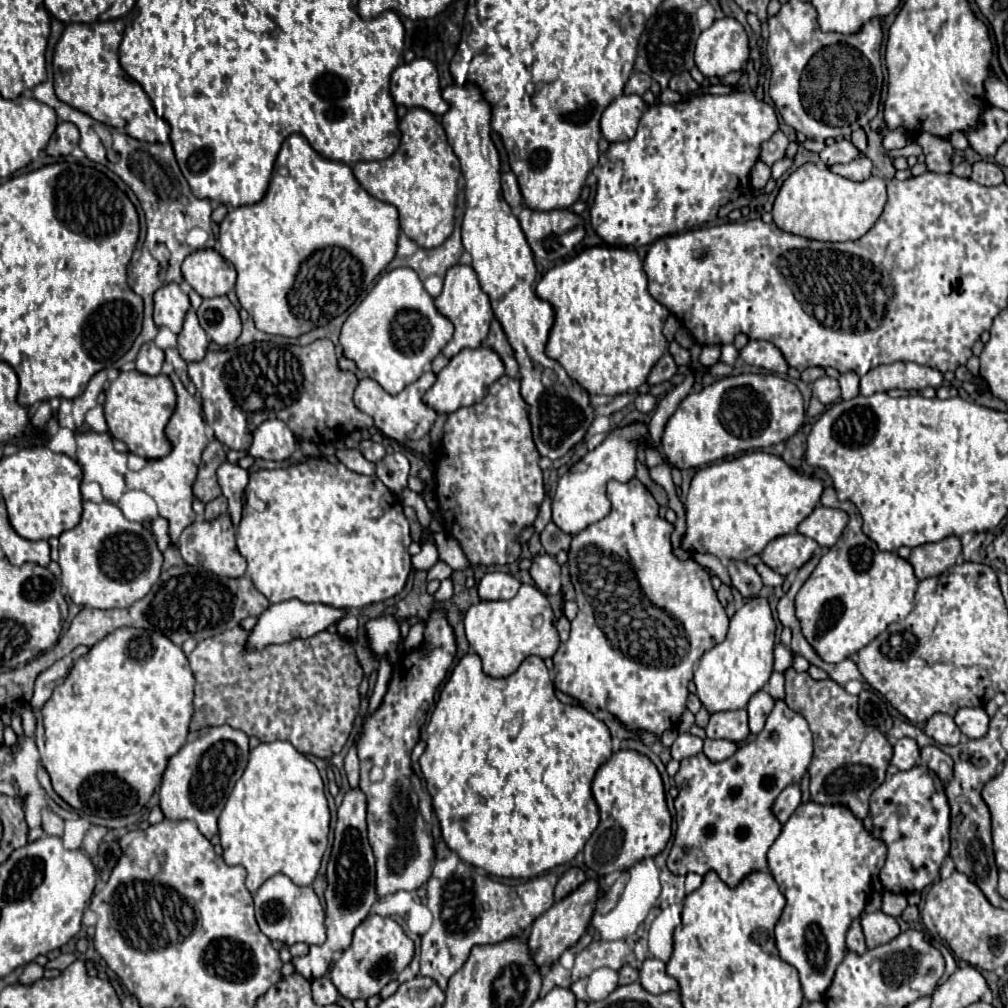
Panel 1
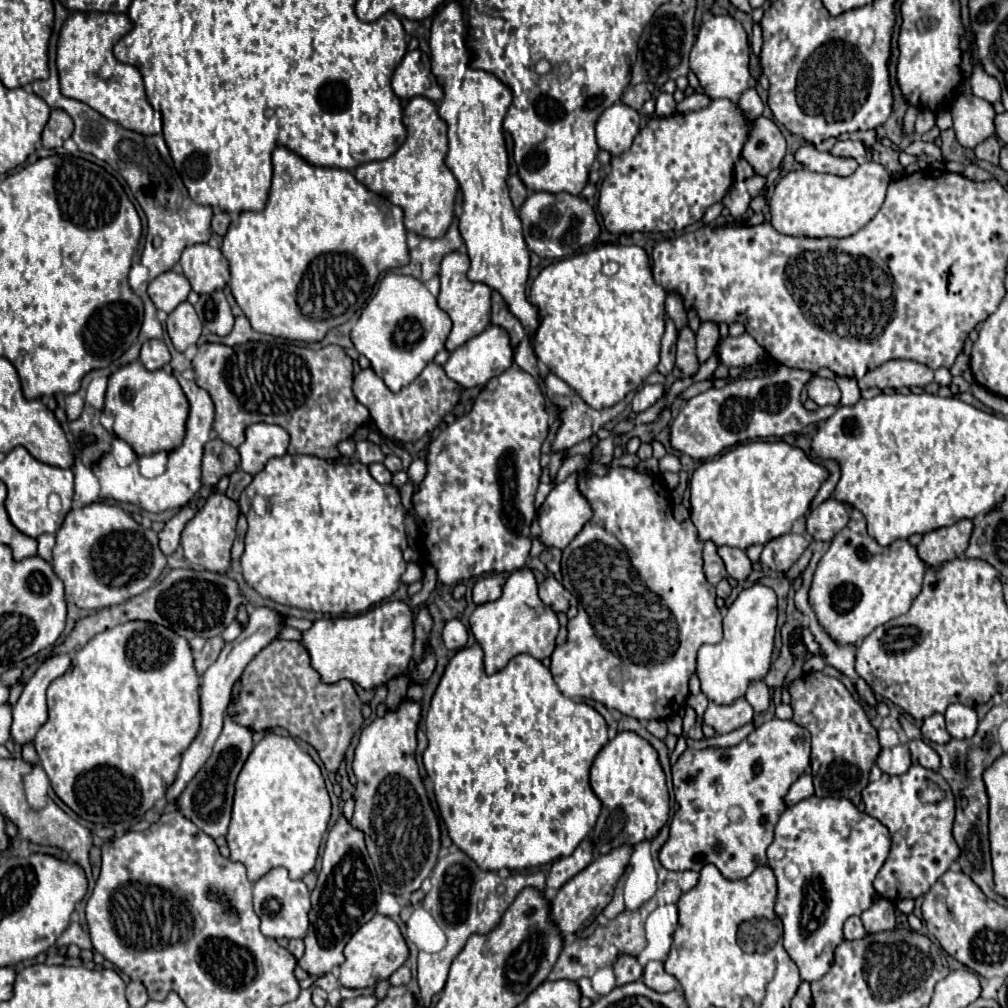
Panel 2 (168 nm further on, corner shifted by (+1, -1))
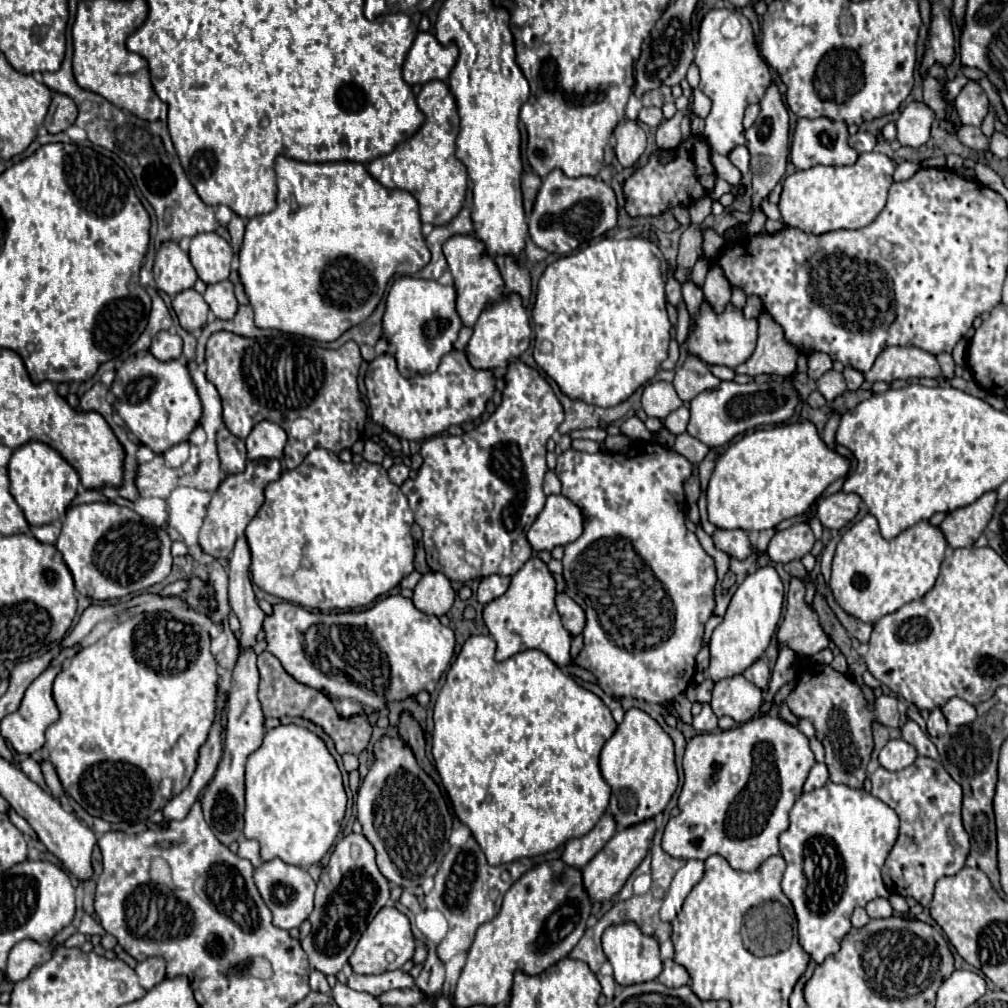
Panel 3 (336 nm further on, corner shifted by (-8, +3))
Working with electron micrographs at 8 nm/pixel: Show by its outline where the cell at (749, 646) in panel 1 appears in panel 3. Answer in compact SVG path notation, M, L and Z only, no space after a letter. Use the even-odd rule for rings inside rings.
M759 567L755 573L747 575L741 581L741 585L731 597L723 623L717 625L709 641L711 663L707 671L711 681L717 683L741 675L747 667L751 667L755 661L759 661L765 655L771 639L777 633L777 623L781 619L781 609L783 609L783 595L785 595L783 583L773 567Z

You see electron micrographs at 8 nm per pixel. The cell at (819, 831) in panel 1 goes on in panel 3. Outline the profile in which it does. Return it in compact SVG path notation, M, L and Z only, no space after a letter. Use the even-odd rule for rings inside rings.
M827 781L821 789L803 793L789 811L789 827L779 835L781 855L787 863L783 875L783 893L793 903L799 945L815 961L823 963L829 955L837 953L843 937L851 929L851 913L855 907L865 907L877 897L889 897L885 891L881 867L891 853L899 833L897 813L883 801L869 795L865 789L851 789L847 785L835 785Z

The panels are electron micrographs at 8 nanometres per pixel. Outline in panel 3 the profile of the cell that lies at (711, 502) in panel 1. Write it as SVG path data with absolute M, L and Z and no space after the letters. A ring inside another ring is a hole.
M813 423L779 425L771 429L759 429L747 433L743 439L729 445L729 449L717 459L709 489L707 489L707 515L709 521L719 529L743 529L743 531L763 531L773 529L785 519L799 517L807 513L811 503L839 477L849 471L849 461L839 453L831 451L819 437Z

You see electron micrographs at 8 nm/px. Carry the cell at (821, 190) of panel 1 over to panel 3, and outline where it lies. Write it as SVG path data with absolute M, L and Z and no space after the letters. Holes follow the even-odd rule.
M861 153L857 163L849 167L815 165L805 171L795 171L783 183L779 201L783 223L813 235L837 229L867 227L887 203L887 193L893 183L893 171L895 163L881 153Z

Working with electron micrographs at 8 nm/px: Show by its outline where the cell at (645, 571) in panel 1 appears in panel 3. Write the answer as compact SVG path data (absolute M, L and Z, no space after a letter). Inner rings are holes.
M639 443L633 451L629 453L609 453L609 451L599 451L599 453L583 453L575 449L567 449L563 455L557 457L557 467L555 467L557 477L563 483L563 495L569 497L575 505L579 505L585 513L585 531L583 535L565 545L565 555L563 555L563 577L567 583L575 583L575 589L581 591L587 597L587 623L583 629L583 649L579 651L577 657L573 657L573 663L577 667L583 667L591 671L597 679L597 685L611 697L623 699L623 697L633 697L647 701L651 705L661 705L667 707L673 703L673 699L689 687L693 675L695 675L695 659L697 653L703 647L703 631L705 623L709 617L715 613L715 585L717 585L717 573L715 573L715 563L713 559L703 551L699 539L695 533L691 533L685 527L685 493L683 493L683 481L691 475L691 463L675 453L673 449L665 449L661 445L653 443Z

